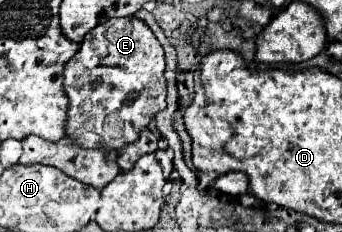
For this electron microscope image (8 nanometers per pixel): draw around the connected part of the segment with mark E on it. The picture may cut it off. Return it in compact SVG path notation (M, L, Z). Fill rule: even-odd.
M111 18L95 26L83 42L79 52L65 64L63 88L69 98L65 118L65 136L81 148L111 148L121 150L135 142L139 132L165 108L165 52L149 26L139 18Z

